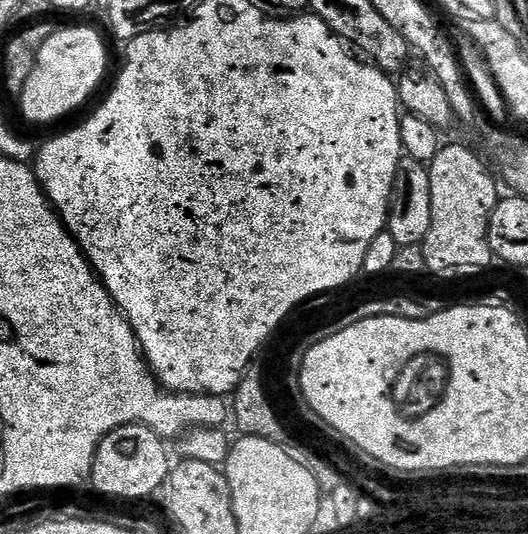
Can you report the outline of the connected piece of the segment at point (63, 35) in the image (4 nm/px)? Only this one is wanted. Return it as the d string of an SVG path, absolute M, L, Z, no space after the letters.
M92 27L53 30L50 41L42 45L38 61L18 97L20 111L32 123L52 123L76 111L96 91L108 71L108 51L104 39Z

